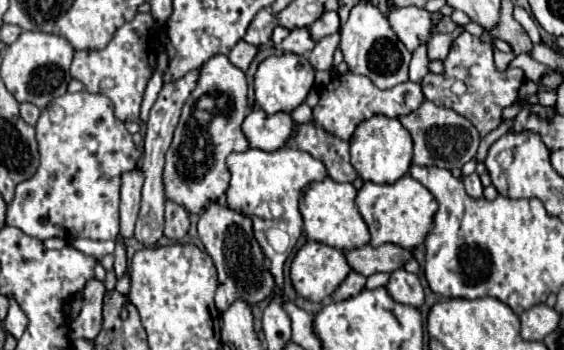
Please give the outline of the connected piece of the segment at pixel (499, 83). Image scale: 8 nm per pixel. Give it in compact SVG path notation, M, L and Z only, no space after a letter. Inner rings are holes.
M460 33L458 39L452 43L452 49L444 61L444 75L434 75L428 73L422 79L424 95L428 101L436 103L438 107L448 107L454 109L456 113L468 117L472 125L480 131L482 137L486 137L490 131L494 131L500 125L500 115L502 109L512 105L518 99L518 87L524 83L524 71L522 69L508 69L508 71L498 71L492 59L492 45L482 43L478 37L470 33ZM462 81L466 85L466 93L462 97L454 95L450 87Z

